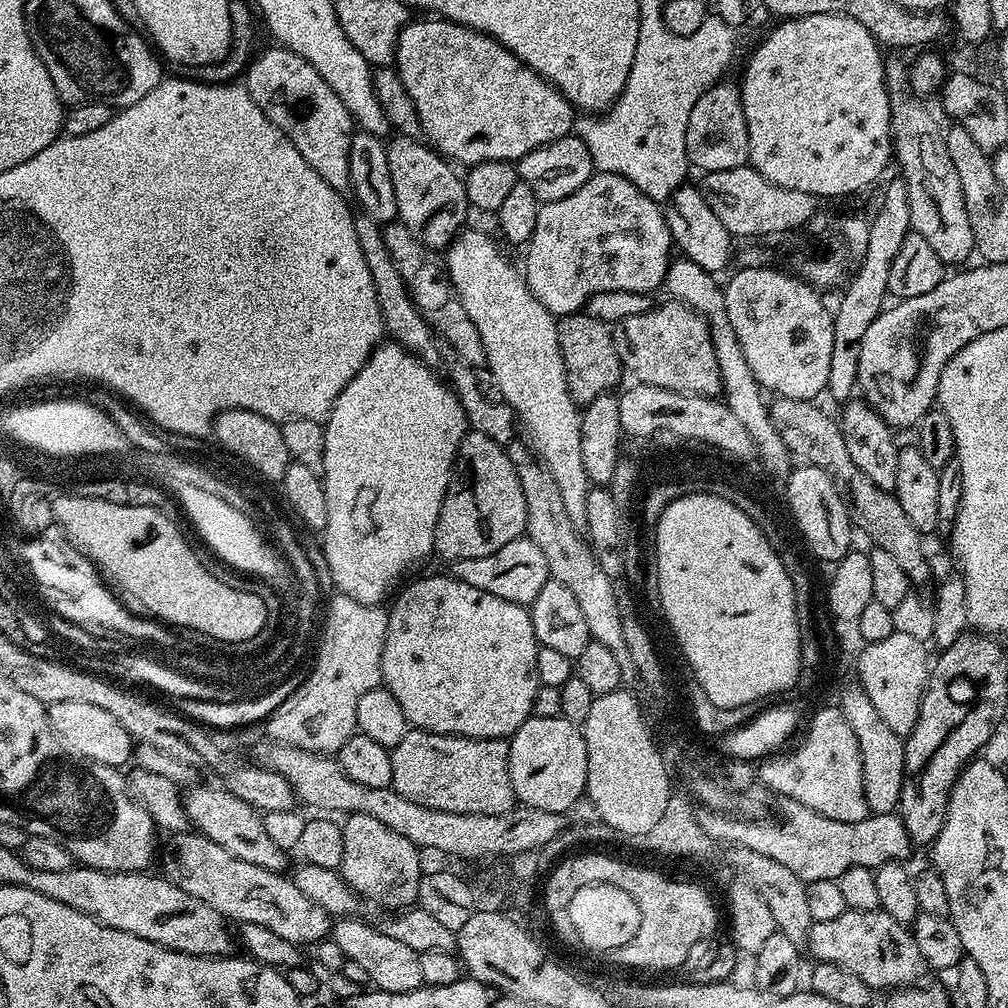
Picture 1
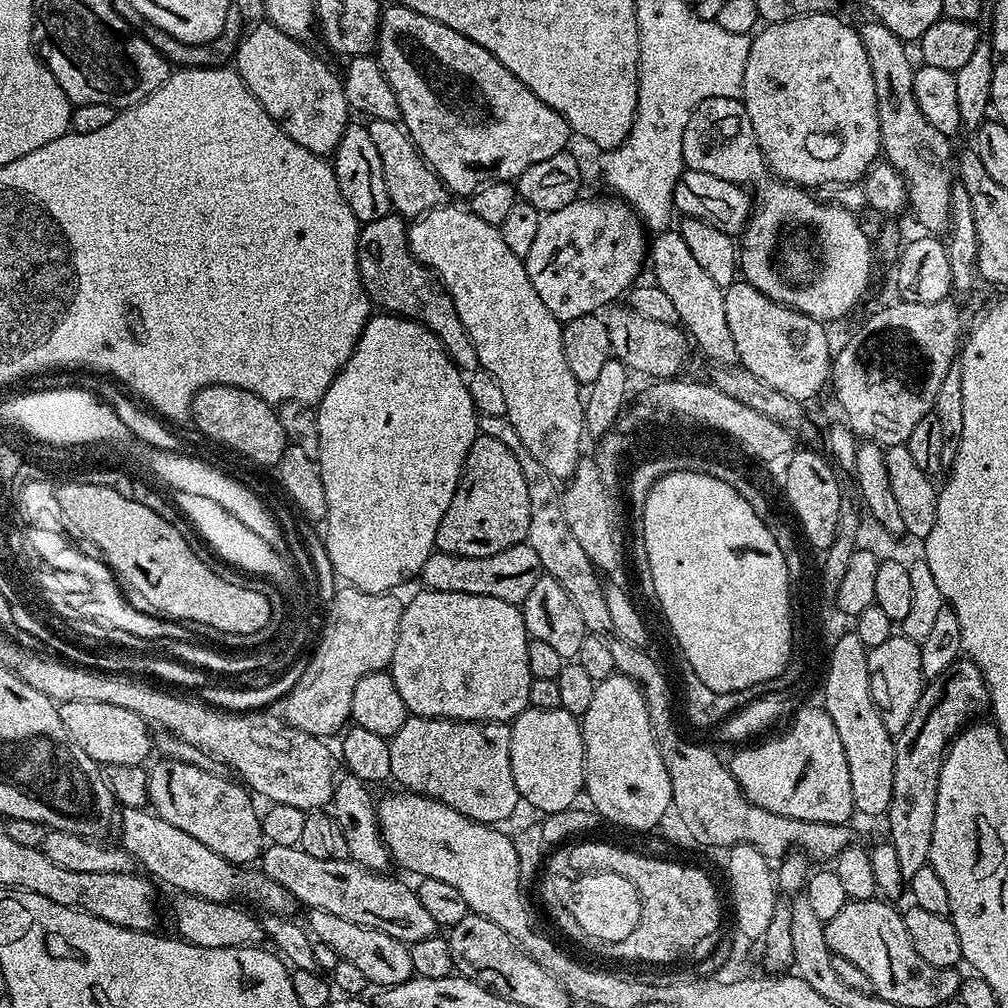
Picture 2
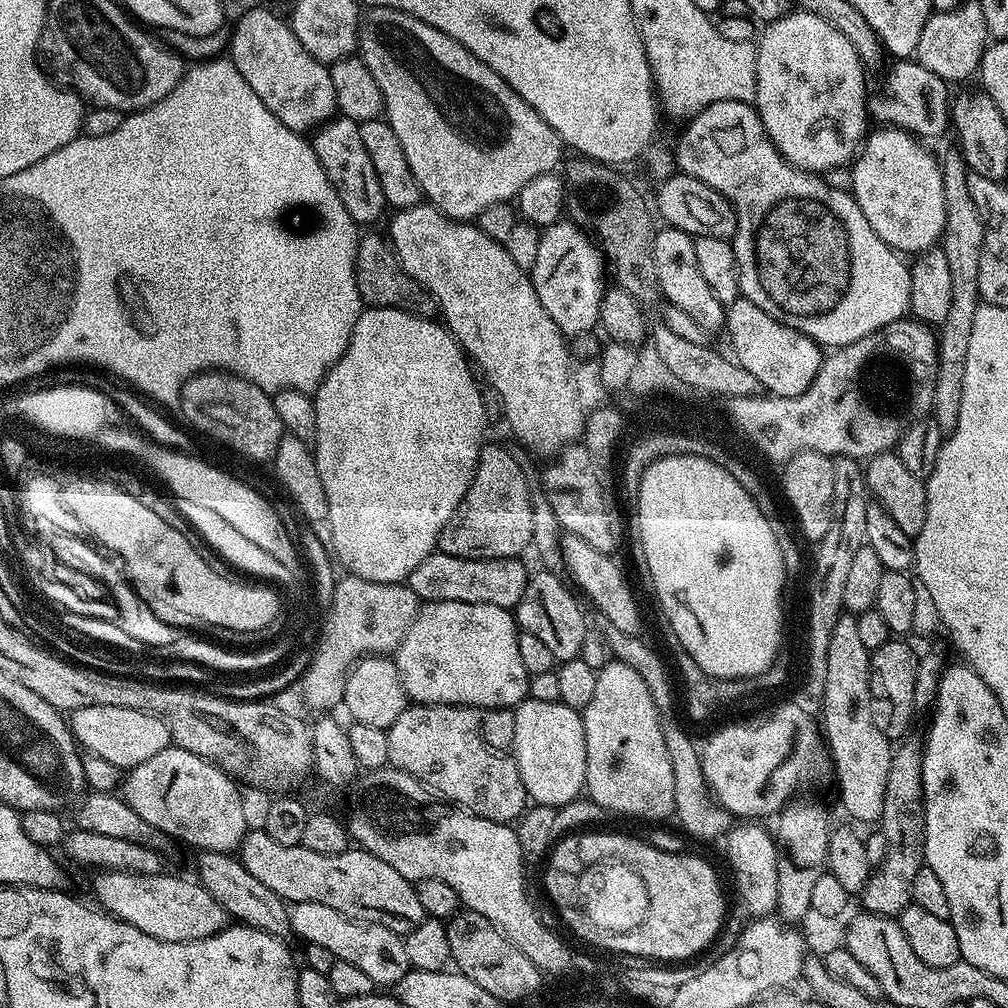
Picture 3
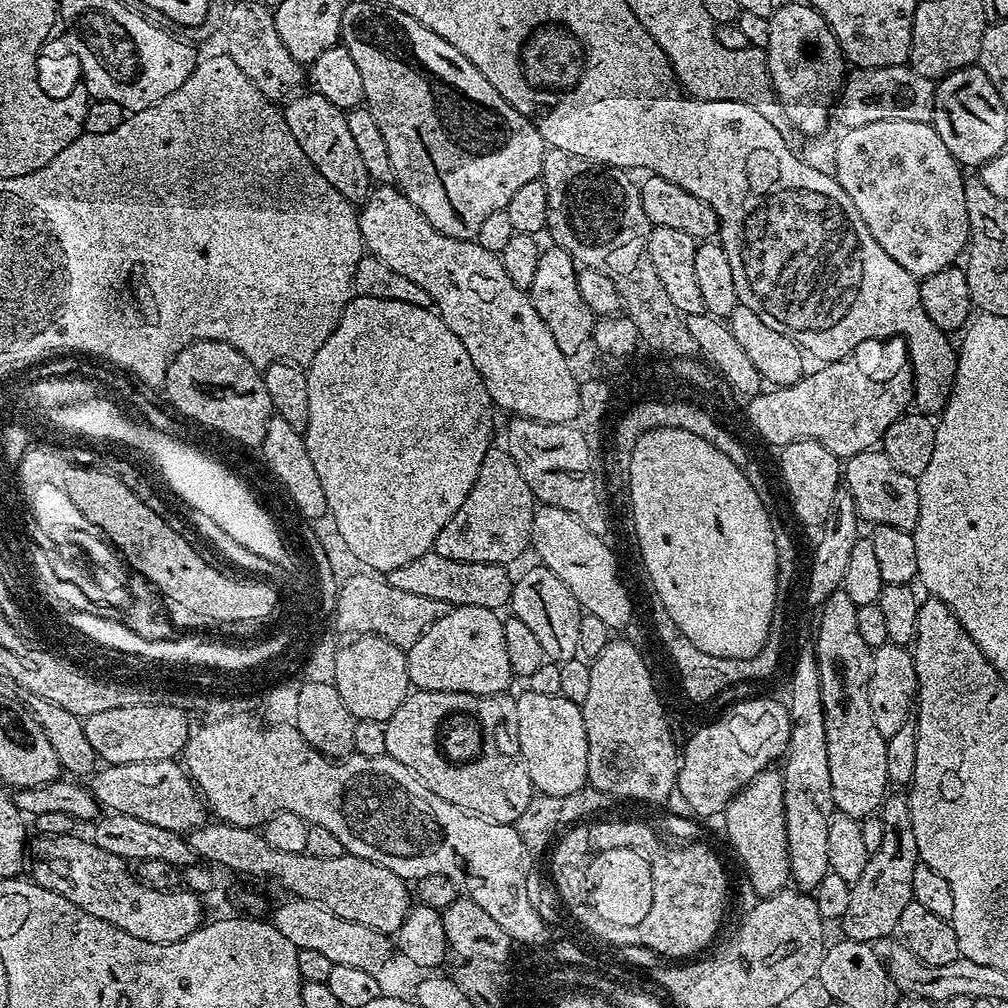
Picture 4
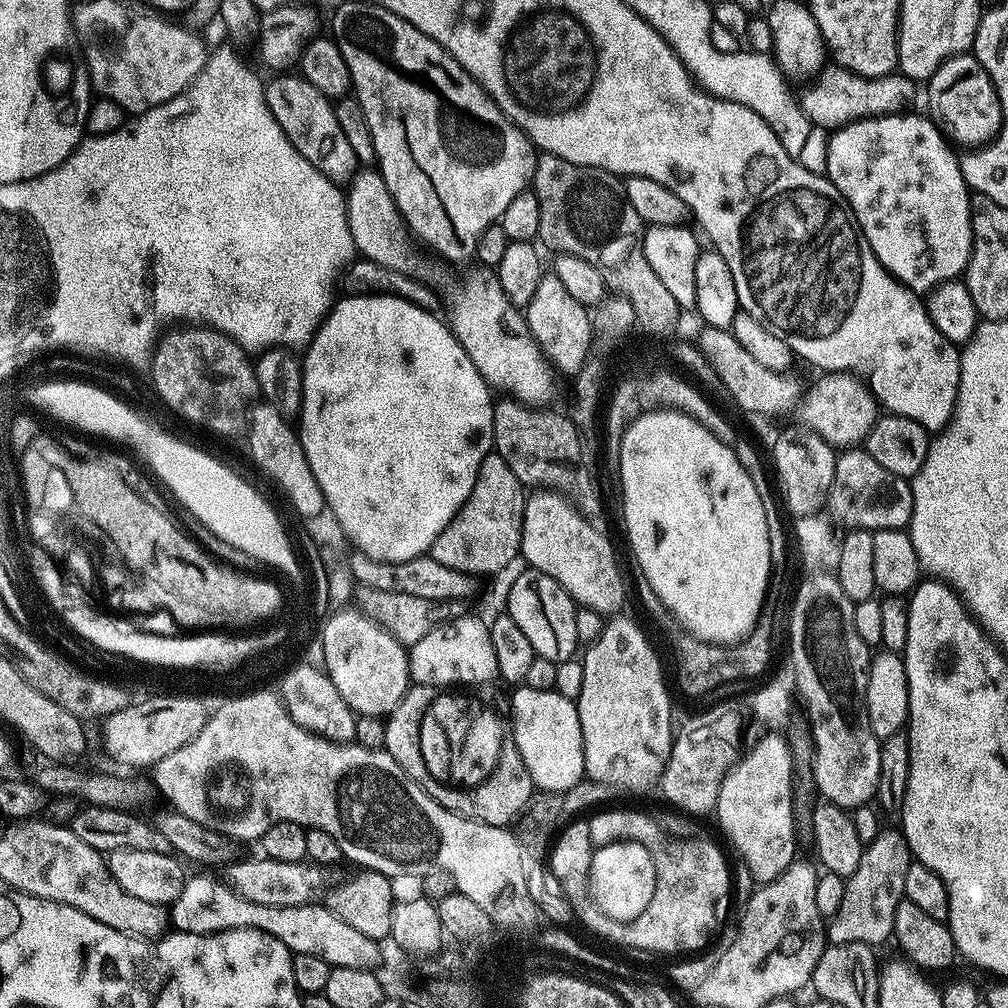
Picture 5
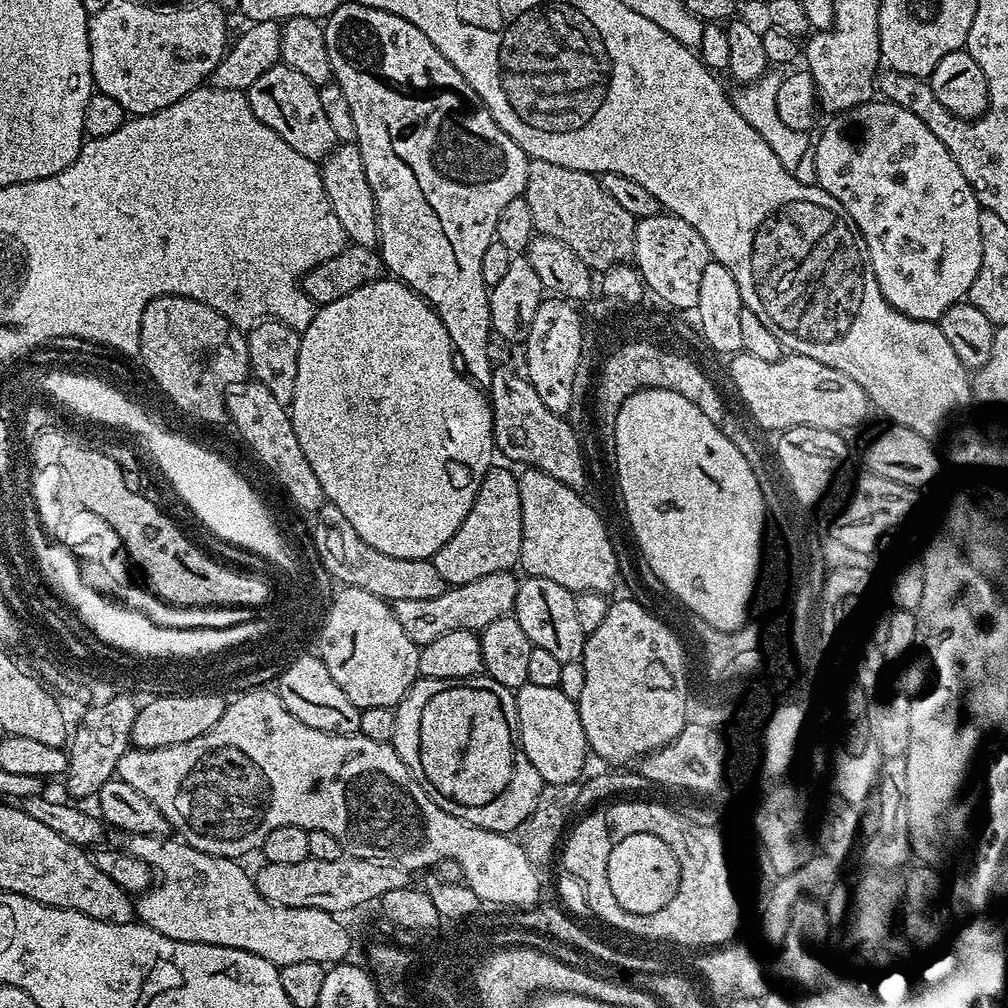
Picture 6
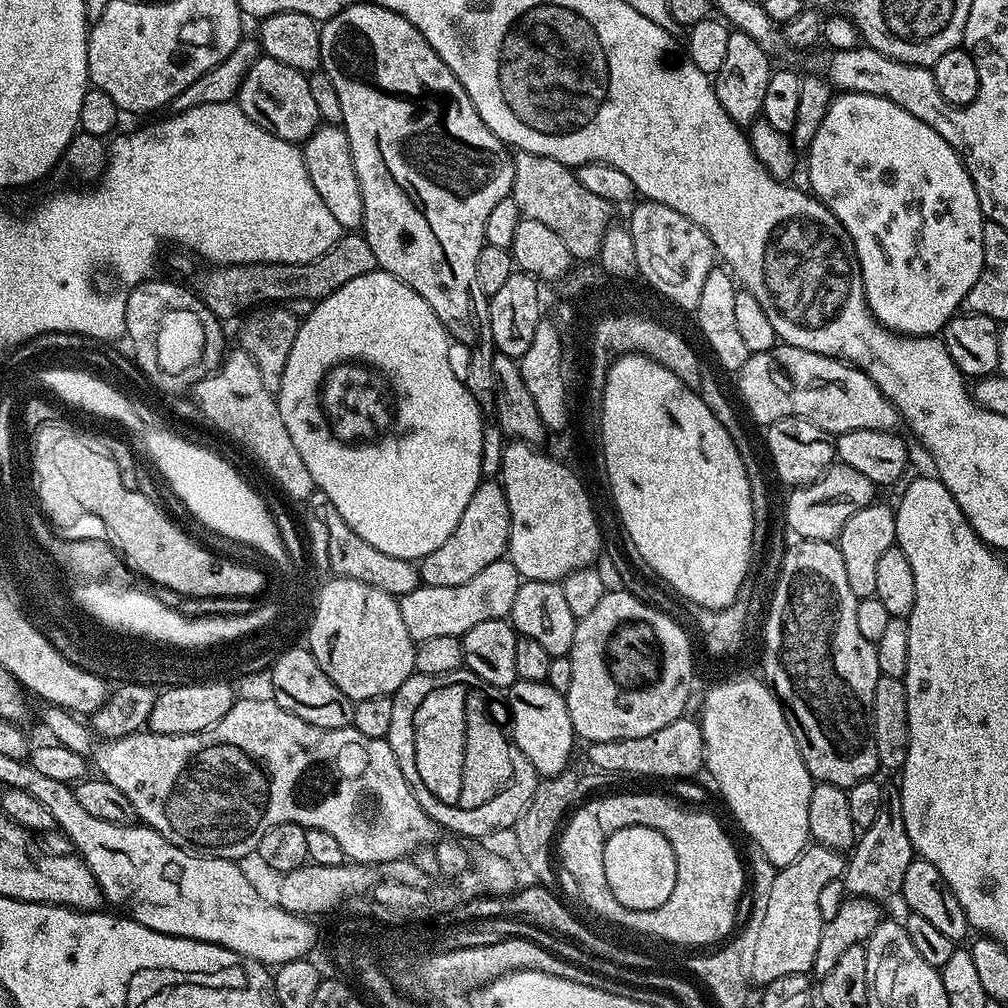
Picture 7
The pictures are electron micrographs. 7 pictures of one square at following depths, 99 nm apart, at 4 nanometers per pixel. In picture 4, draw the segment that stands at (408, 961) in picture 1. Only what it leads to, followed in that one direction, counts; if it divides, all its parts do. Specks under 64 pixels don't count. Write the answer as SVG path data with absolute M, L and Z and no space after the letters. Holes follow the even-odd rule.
M288 898L288 901L270 916L271 923L296 949L318 950L330 958L332 965L354 966L358 970L377 972L394 955L394 944L389 933L379 932L370 926L338 918L329 908L312 900ZM273 915L273 916L272 916Z

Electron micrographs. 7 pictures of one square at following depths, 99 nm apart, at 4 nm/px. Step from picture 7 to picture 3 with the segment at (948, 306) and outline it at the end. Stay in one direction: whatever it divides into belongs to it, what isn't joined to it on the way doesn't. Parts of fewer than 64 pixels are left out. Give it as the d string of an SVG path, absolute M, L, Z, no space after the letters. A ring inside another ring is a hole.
M880 126L877 132L869 131L865 135L851 165L852 196L858 202L866 222L897 253L912 252L919 254L935 249L941 243L941 236L946 226L946 197L943 193L943 170L941 161L932 157L923 148L921 141L903 128Z

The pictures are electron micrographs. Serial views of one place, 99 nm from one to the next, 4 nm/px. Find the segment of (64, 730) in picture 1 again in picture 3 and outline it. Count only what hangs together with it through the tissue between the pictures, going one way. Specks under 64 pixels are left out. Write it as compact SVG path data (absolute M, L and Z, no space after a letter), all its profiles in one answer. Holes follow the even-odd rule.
M82 706L70 713L70 729L72 739L85 753L106 758L106 762L121 770L136 768L170 744L168 726L159 716L142 710L126 710L126 706Z

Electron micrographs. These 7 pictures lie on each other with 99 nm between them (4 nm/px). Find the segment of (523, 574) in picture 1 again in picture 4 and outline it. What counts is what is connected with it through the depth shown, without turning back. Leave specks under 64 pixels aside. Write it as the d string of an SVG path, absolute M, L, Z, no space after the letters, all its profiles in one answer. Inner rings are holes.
M429 550L426 554L422 554L418 558L414 558L414 562L406 562L406 566L398 566L392 572L387 573L386 579L390 586L398 586L398 590L406 590L406 594L418 594L422 598L430 598L442 602L445 606L455 606L465 604L466 606L482 606L493 610L500 610L500 607L507 605L512 598L512 585L514 583L513 573L508 573L509 569L502 564L482 564L480 562L458 562L450 558L442 558L435 550Z

